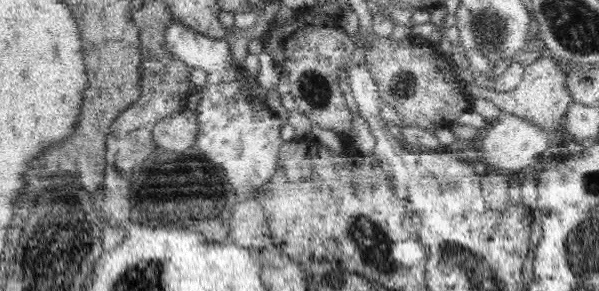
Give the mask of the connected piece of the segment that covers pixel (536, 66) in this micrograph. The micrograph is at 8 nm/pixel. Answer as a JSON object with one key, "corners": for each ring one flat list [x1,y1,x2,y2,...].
{"corners":[[546,53,543,57,531,62,524,67,524,74,518,86,513,90,498,93,494,89,487,90,473,84,468,87,469,96,474,100,482,97,491,101,501,111,502,115,516,115,531,125,538,125,548,133,556,131,562,126,561,117,566,115,569,104,573,98,566,88,568,72,562,70,563,62,549,57]]}

